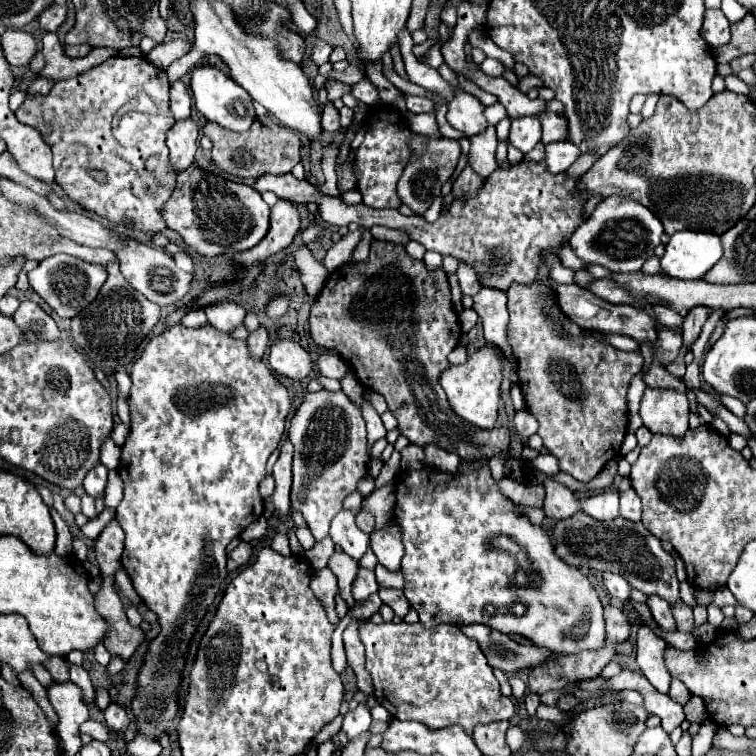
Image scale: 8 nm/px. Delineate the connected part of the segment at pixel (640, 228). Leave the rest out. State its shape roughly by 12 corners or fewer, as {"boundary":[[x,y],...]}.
{"boundary":[[610,196],[572,234],[572,250],[612,272],[638,272],[664,226]]}

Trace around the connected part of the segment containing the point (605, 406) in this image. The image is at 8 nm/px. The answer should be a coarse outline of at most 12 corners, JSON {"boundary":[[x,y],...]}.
{"boundary":[[552,280],[510,286],[526,410],[562,472],[620,452],[636,352],[588,338]]}

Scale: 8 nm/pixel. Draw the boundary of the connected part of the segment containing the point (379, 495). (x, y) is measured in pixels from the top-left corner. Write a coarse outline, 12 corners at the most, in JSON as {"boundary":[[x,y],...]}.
{"boundary":[[386,484],[364,500],[364,512],[376,516],[376,530],[392,520],[394,484]]}

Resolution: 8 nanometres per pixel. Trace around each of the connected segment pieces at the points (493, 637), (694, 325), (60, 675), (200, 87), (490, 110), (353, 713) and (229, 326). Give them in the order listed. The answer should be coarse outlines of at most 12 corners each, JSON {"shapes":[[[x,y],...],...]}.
{"shapes":[[[484,624],[460,626],[492,668],[506,674],[534,668],[550,656]],[[696,306],[684,318],[684,348],[694,344],[708,318],[706,306]],[[50,656],[44,666],[54,682],[66,682],[70,670],[64,658]],[[196,66],[196,108],[226,130],[246,132],[250,94],[214,66]],[[501,103],[486,106],[488,125],[496,126],[507,111]],[[358,704],[344,716],[342,730],[348,738],[368,732],[372,716]],[[236,302],[206,306],[216,330],[230,334],[246,310]]]}

